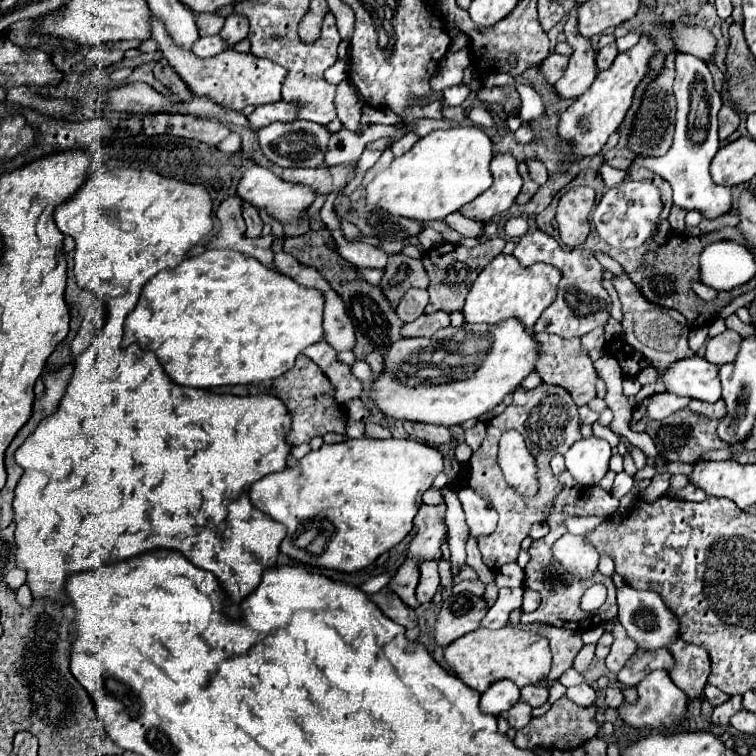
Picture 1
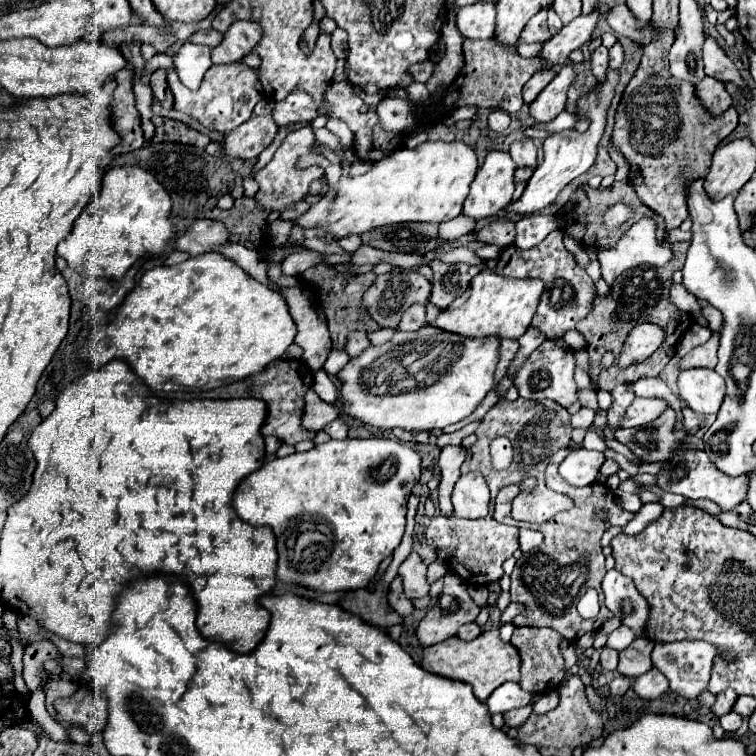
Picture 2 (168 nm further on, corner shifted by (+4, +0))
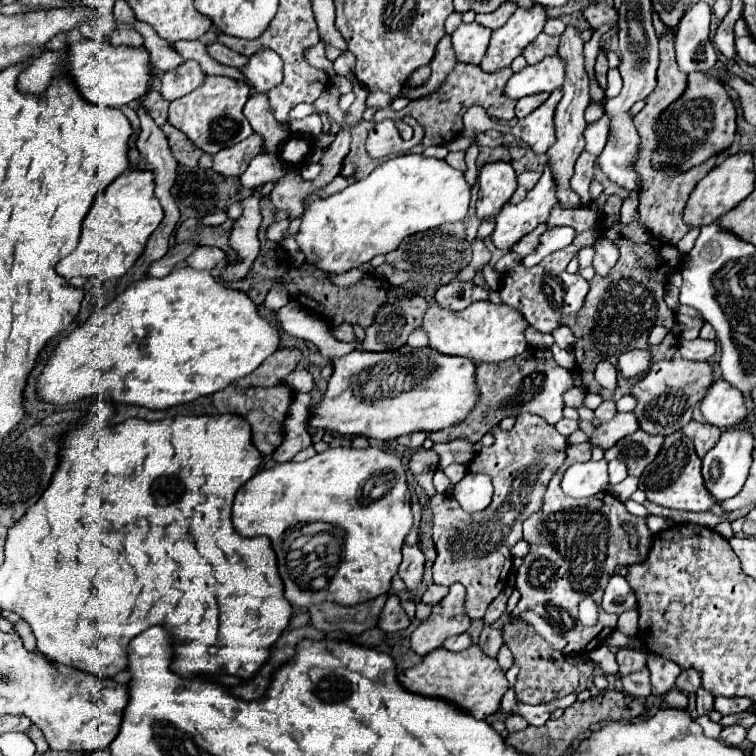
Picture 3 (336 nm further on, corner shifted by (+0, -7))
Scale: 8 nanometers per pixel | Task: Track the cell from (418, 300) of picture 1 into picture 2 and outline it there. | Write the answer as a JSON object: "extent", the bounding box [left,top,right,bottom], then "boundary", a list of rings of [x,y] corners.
{"extent":[399,305,425,331],"boundary":[[[411,305],[399,323],[399,331],[417,331],[425,325],[425,307],[423,305]]]}

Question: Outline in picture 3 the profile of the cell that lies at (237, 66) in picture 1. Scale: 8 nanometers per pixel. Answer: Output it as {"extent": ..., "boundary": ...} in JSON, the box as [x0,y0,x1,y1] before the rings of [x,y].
{"extent":[169,76,253,154],"boundary":[[[207,76],[199,88],[169,104],[169,122],[185,132],[197,148],[205,150],[207,154],[217,154],[219,150],[245,140],[253,132],[249,120],[243,116],[243,106],[247,100],[247,82],[225,76]]]}

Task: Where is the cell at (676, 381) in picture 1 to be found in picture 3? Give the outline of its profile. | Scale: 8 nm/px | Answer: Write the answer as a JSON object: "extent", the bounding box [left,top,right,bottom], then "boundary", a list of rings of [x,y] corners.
{"extent":[699,380,747,428],"boundary":[[[717,380],[705,390],[705,396],[699,402],[699,410],[709,424],[719,428],[733,428],[743,424],[747,416],[745,398],[725,380]]]}

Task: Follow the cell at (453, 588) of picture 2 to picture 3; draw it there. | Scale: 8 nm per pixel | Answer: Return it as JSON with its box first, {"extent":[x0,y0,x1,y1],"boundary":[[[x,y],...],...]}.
{"extent":[411,584,471,656],"boundary":[[[461,584],[449,586],[449,594],[433,606],[433,612],[411,634],[411,648],[425,656],[439,648],[447,638],[467,632],[471,620],[465,612],[465,588]]]}

